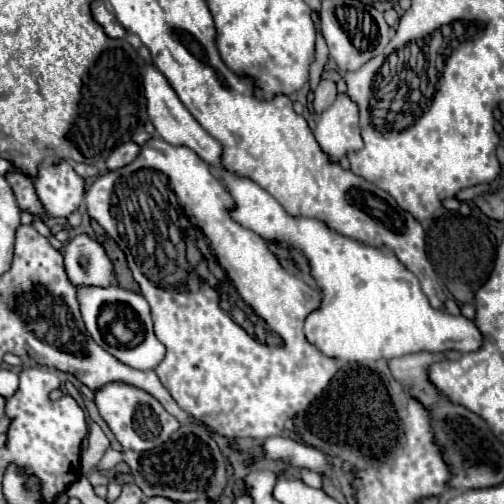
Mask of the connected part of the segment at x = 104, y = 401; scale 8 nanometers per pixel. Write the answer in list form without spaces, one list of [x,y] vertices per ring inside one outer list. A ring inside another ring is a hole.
[[[119,382],[103,386],[101,390],[95,392],[95,404],[103,420],[109,424],[111,432],[125,450],[135,450],[135,452],[153,450],[163,442],[167,442],[169,436],[179,428],[177,418],[173,418],[151,394],[137,390],[135,386],[125,386]]]

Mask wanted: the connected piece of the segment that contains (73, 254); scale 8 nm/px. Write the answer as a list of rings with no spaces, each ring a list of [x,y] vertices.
[[[87,234],[71,236],[63,248],[63,266],[69,282],[77,286],[113,286],[117,284],[113,262],[105,248]]]

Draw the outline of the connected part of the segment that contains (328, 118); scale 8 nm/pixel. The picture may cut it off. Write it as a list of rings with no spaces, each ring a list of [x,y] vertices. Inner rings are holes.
[[[347,94],[337,96],[333,106],[317,118],[313,134],[329,162],[339,162],[349,152],[361,150],[363,140],[359,134],[357,104]]]

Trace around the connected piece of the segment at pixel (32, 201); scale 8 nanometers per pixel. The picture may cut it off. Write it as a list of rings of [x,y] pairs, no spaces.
[[[7,172],[5,174],[9,186],[13,188],[13,194],[17,198],[17,204],[19,204],[19,210],[21,212],[29,212],[37,218],[41,218],[43,222],[47,222],[47,214],[45,214],[45,208],[39,200],[39,196],[35,194],[35,188],[33,188],[33,182],[29,182],[29,178],[21,172]]]

